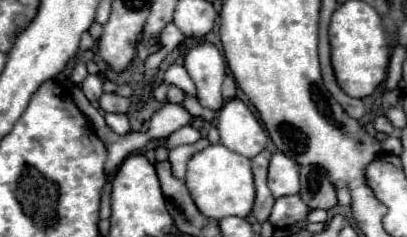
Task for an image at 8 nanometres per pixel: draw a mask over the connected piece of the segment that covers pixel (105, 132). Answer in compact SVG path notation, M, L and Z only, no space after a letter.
M79 87L71 89L71 97L77 103L77 107L83 111L83 115L89 119L93 131L97 133L97 137L103 141L103 145L107 147L107 163L105 169L117 169L121 165L121 161L133 153L143 149L149 143L147 133L139 133L139 131L131 131L127 135L117 135L107 123L105 117L99 113L99 109L95 109L83 95L83 91Z

